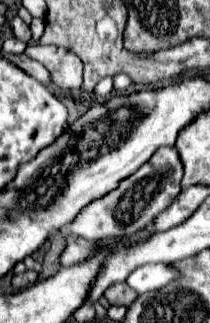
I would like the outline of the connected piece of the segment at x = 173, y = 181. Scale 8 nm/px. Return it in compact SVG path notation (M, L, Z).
M168 146L158 148L154 156L138 172L134 172L134 176L128 176L114 192L86 206L62 230L62 234L66 238L82 238L88 242L102 240L102 238L132 236L172 204L172 200L180 194L180 180L182 180L182 162L178 158L176 148L168 148Z

